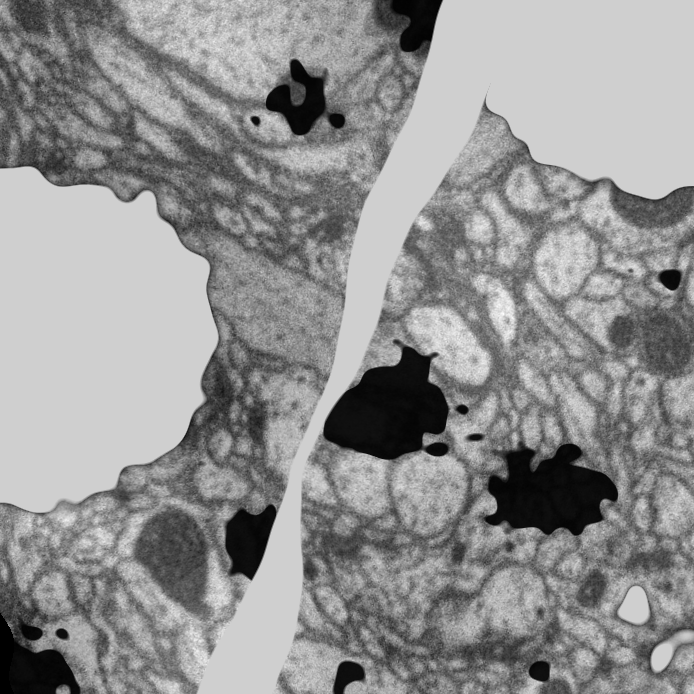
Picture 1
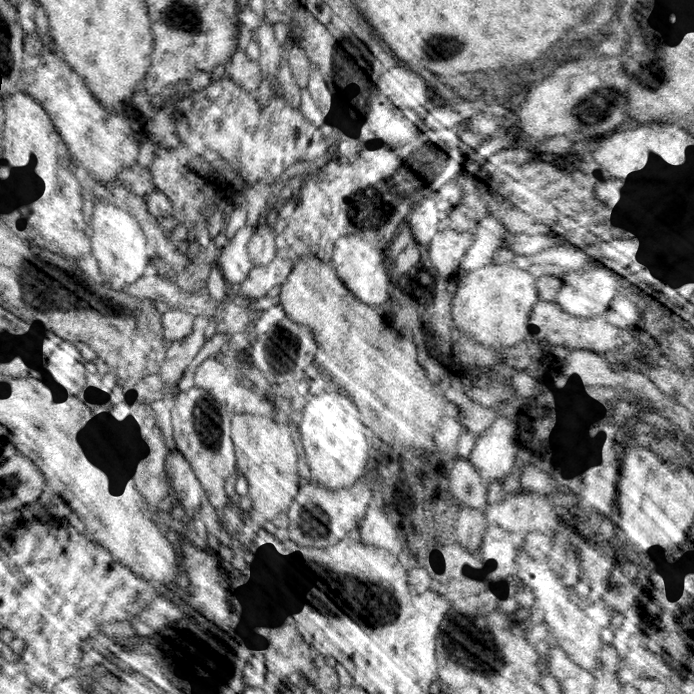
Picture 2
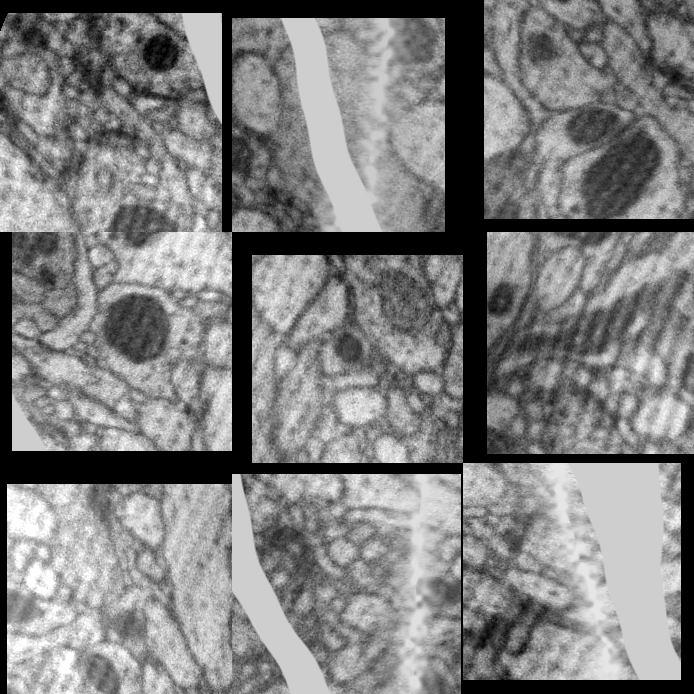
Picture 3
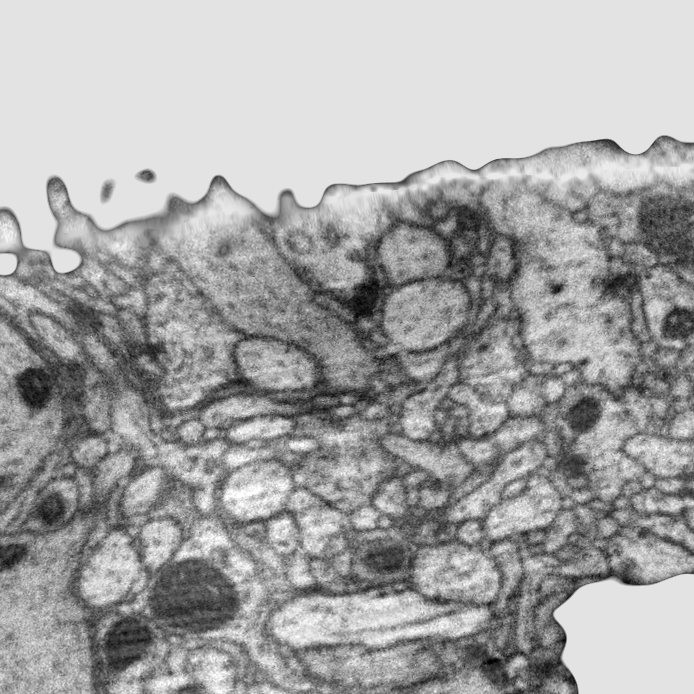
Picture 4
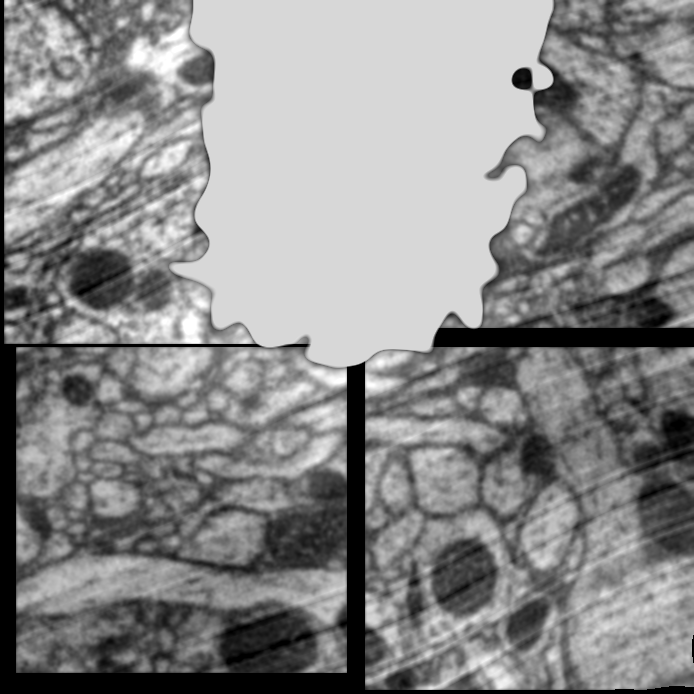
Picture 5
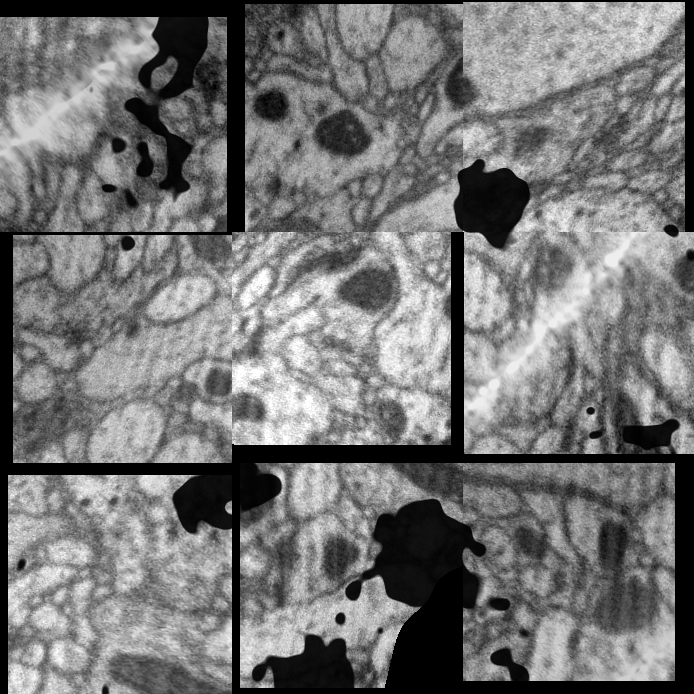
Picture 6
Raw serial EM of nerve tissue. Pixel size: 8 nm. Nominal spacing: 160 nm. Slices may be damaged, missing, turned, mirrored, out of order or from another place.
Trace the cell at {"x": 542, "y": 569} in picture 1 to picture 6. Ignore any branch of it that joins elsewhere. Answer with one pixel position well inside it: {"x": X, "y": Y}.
{"x": 425, "y": 242}

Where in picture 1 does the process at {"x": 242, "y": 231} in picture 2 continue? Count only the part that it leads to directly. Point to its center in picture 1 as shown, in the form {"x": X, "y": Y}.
{"x": 295, "y": 407}

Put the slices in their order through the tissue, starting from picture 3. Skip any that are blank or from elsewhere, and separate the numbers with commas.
3, 2, 6, 4, 1, 5

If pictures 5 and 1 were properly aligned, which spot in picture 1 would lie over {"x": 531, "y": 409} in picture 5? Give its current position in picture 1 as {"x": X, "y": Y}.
{"x": 477, "y": 195}

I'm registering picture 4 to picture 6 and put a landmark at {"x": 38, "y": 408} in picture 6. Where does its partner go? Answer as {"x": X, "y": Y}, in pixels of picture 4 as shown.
{"x": 426, "y": 411}

